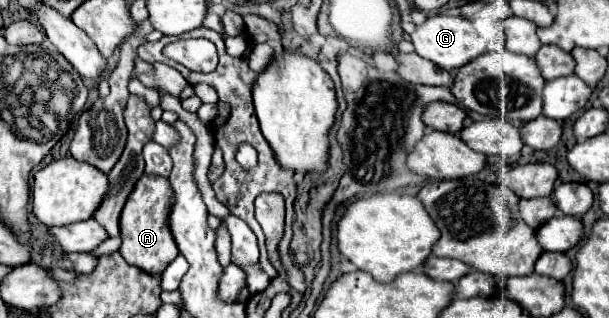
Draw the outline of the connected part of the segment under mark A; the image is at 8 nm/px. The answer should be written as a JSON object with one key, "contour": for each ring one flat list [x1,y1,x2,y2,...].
{"contour":[[143,174,141,180,135,184,135,190,127,198,119,220,121,240,123,240,119,252,127,264,137,266,139,270,147,270,147,274,161,274,167,268,167,264,177,258,179,250,169,232,167,216,165,216,169,214,171,202,173,202,173,190,167,178]]}

